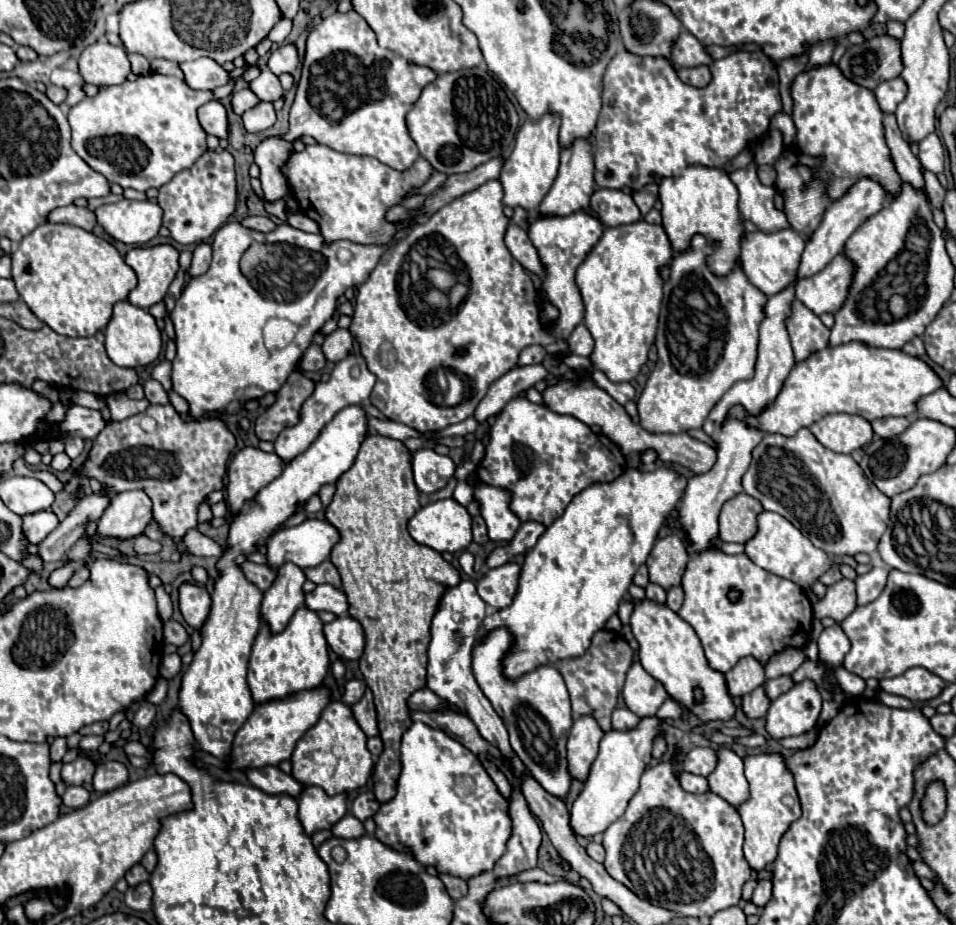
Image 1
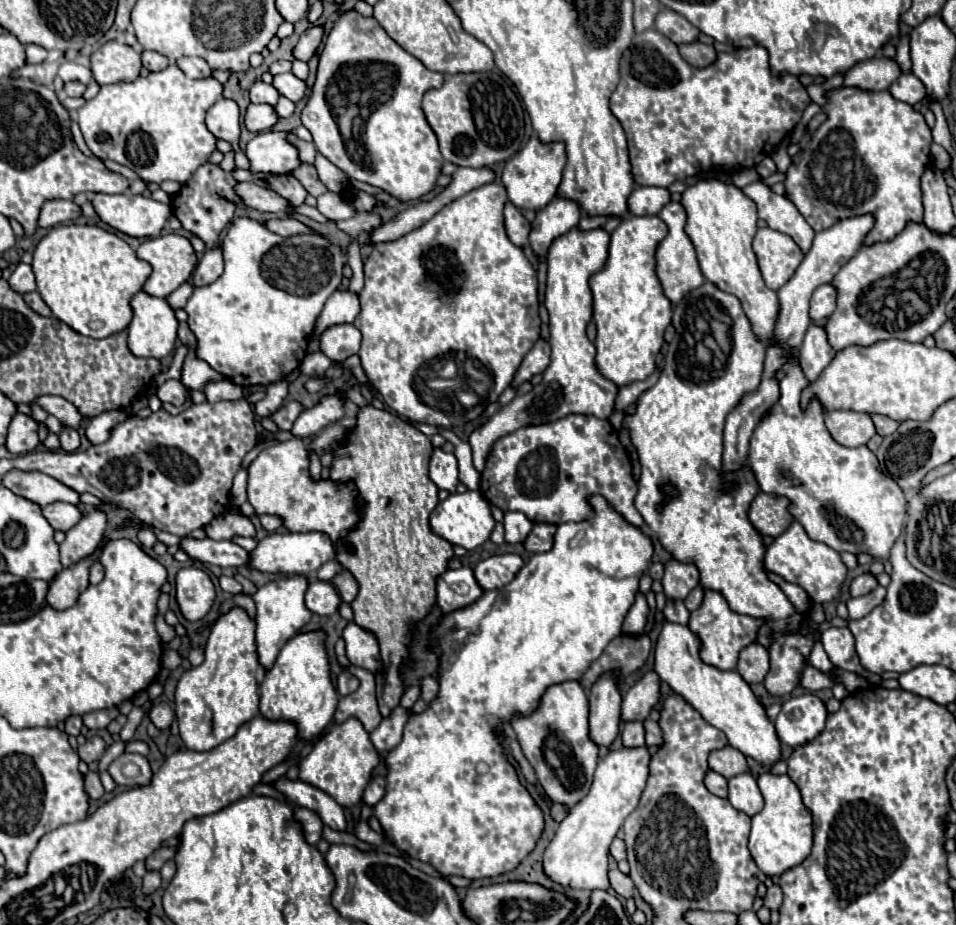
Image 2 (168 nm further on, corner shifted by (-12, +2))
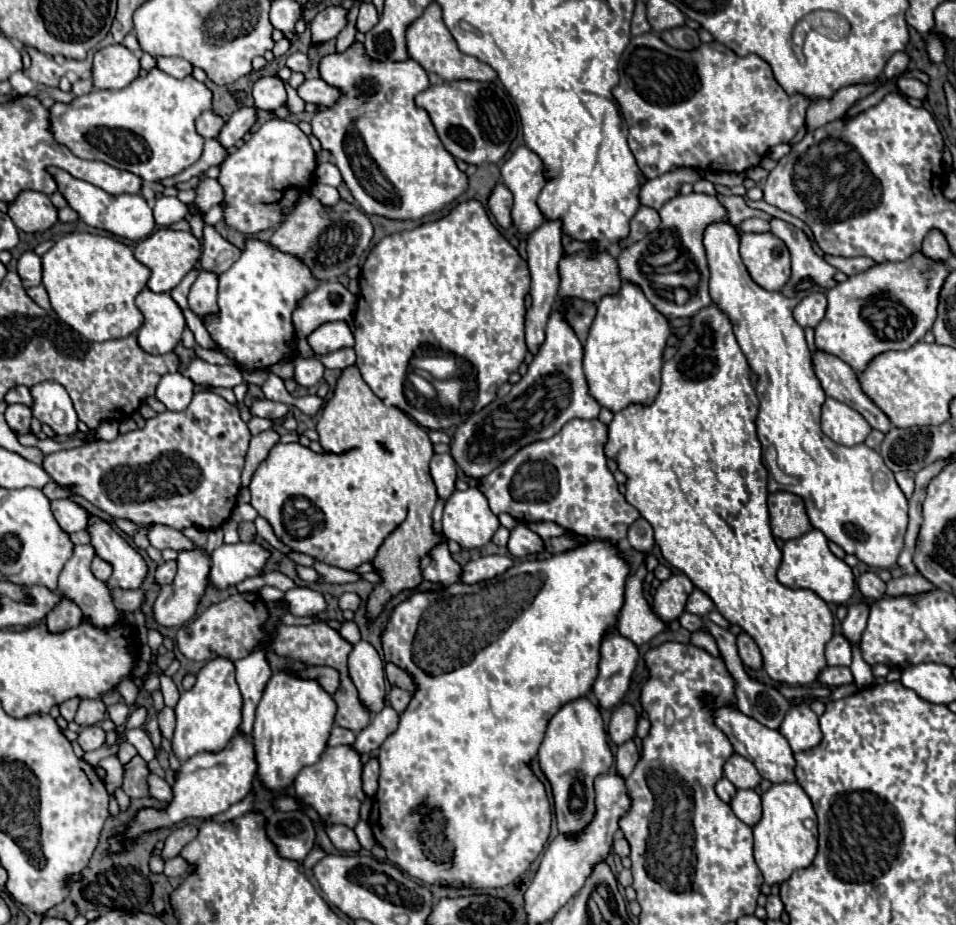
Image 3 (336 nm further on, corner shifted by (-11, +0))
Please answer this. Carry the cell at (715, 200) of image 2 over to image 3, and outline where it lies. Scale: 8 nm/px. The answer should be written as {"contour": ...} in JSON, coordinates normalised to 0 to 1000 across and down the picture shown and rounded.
{"contour":[[[763,239],[742,243],[735,263],[744,293],[744,323],[763,343],[769,366],[786,401],[792,405],[794,446],[790,459],[796,483],[811,481],[815,507],[836,516],[834,524],[817,524],[804,514],[802,529],[806,533],[827,531],[840,537],[848,568],[867,585],[909,613],[932,615],[938,611],[947,585],[949,539],[934,509],[922,498],[915,485],[909,485],[905,479],[894,483],[876,481],[859,466],[857,449],[863,425],[855,412],[842,360],[827,338],[836,321],[802,315],[786,302],[773,278],[773,252]]]}

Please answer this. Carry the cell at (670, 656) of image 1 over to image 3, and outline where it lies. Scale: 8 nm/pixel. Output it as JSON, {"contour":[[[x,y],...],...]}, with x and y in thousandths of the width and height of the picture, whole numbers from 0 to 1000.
{"contour":[[[765,764],[750,766],[748,782],[763,797],[769,814],[783,821],[792,829],[792,834],[798,842],[804,842],[806,846],[832,846],[834,844],[829,812],[825,810],[825,803],[821,801],[821,797],[817,797],[815,790],[804,788],[804,786],[788,779],[786,775],[777,773],[773,766],[765,766]]]}

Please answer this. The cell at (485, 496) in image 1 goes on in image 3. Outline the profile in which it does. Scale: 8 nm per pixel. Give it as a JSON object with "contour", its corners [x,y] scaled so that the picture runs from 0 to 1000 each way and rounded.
{"contour":[[[541,568],[535,574],[530,591],[532,591],[535,600],[547,602],[547,600],[558,600],[558,598],[568,598],[570,585],[562,576],[558,576],[551,568]]]}

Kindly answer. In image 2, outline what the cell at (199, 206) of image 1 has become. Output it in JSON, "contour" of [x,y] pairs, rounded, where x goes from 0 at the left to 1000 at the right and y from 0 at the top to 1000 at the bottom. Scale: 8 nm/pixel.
{"contour":[[[213,176],[203,185],[203,189],[188,202],[188,206],[180,215],[180,226],[186,239],[195,250],[209,256],[218,269],[228,265],[228,256],[232,248],[243,239],[247,222],[251,219],[251,211],[247,209],[247,194],[243,191],[243,185],[234,185],[226,176]]]}

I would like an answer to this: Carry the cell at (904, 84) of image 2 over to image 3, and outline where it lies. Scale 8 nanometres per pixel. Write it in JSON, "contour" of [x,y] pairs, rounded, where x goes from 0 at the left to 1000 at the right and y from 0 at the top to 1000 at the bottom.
{"contour":[[[940,83],[938,88],[938,94],[951,103],[951,105],[957,105],[961,109],[965,109],[970,105],[970,92],[963,90],[961,85],[955,85],[955,83]]]}

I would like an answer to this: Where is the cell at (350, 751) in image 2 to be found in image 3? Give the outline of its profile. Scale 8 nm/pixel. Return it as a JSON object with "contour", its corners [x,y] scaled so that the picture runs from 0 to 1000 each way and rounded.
{"contour":[[[365,805],[342,808],[334,825],[315,831],[309,842],[309,857],[321,872],[332,877],[340,894],[363,892],[365,896],[369,896],[376,888],[376,875],[382,864],[382,857],[378,853],[378,831],[380,827],[376,814],[369,812]]]}

